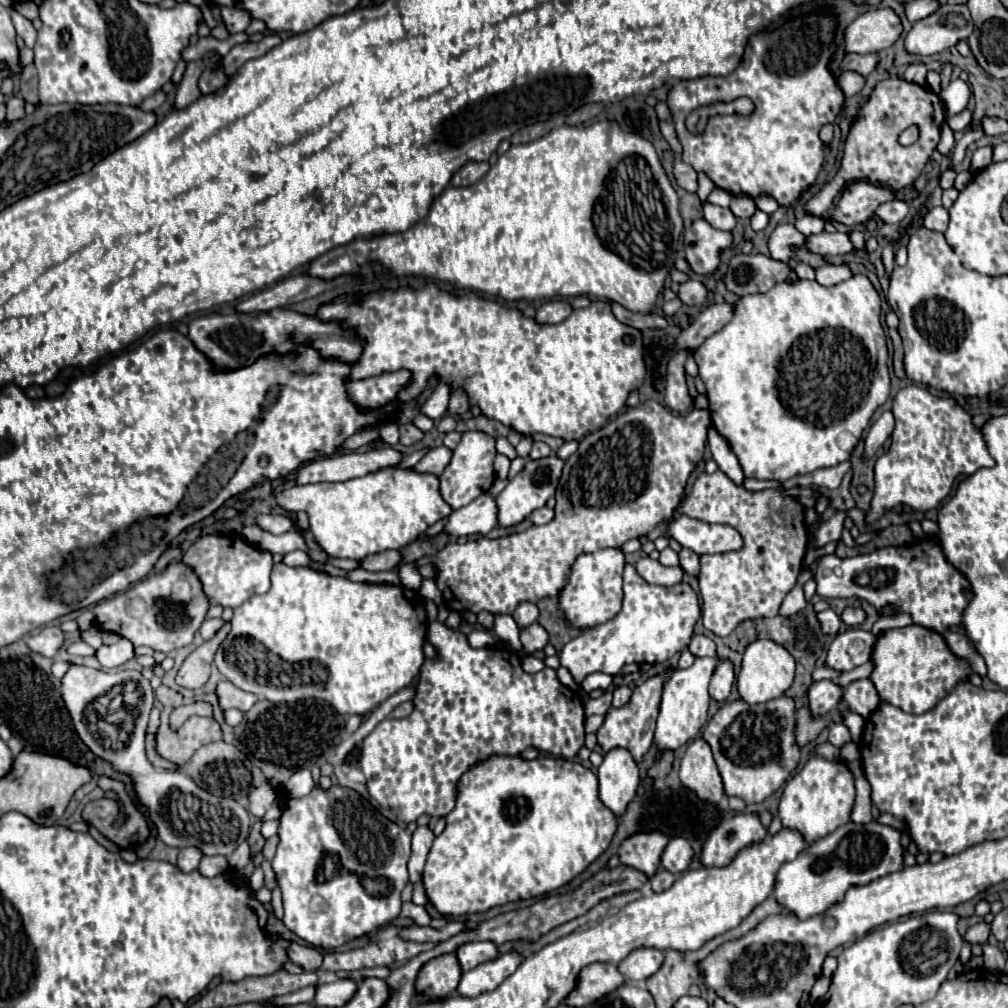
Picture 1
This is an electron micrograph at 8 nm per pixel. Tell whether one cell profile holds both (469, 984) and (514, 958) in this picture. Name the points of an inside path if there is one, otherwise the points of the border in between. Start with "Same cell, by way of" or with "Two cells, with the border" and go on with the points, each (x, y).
Same cell, by way of (485, 967)

